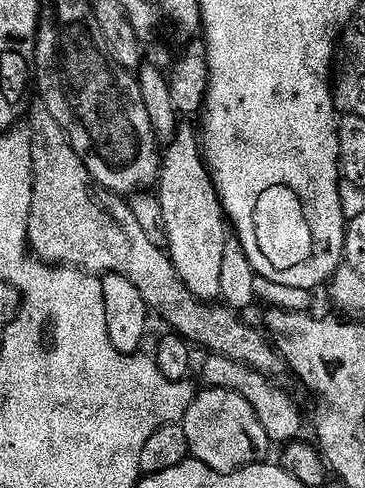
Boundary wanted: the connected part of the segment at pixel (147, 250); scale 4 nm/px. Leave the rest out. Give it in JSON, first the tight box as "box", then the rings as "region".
{"box":[28,109,284,377],"region":[[[38,109],[28,120],[28,126],[34,166],[28,247],[43,264],[72,267],[99,277],[124,277],[140,289],[140,297],[144,297],[147,308],[153,314],[155,311],[162,315],[170,329],[191,344],[199,343],[207,347],[207,352],[223,355],[263,377],[271,377],[284,367],[271,340],[261,330],[258,332],[249,327],[242,317],[225,305],[214,307],[218,305],[195,299],[184,281],[180,281],[169,254],[148,241],[129,202],[94,182],[84,161],[80,161],[78,154],[71,149],[66,134],[47,111]]]}

